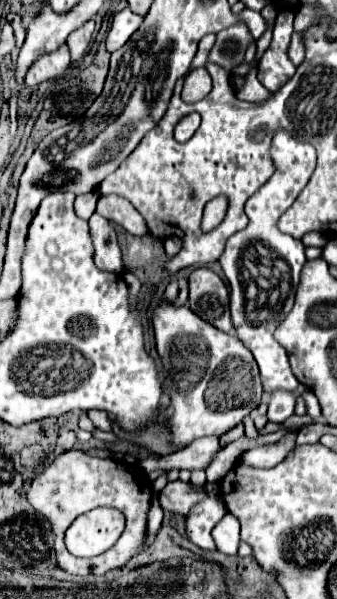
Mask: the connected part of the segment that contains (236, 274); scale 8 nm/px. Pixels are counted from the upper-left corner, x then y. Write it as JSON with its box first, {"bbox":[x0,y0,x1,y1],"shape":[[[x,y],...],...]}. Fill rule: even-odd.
{"bbox":[220,128,316,396],"shape":[[[278,128],[272,138],[270,158],[276,170],[270,176],[270,180],[254,196],[250,196],[250,200],[247,200],[246,214],[250,218],[248,226],[236,232],[226,242],[226,250],[220,256],[220,264],[230,286],[232,322],[238,332],[238,338],[250,348],[250,352],[258,362],[266,396],[278,390],[292,392],[300,384],[290,370],[286,350],[274,338],[274,330],[292,310],[294,294],[300,282],[300,270],[306,262],[306,256],[304,256],[304,244],[300,240],[282,234],[276,224],[278,218],[284,214],[284,210],[296,200],[300,190],[308,184],[316,166],[316,150],[312,144],[296,140],[286,128]],[[246,264],[258,270],[258,274],[252,274],[252,270]],[[262,270],[270,270],[270,274],[260,274]]]}

